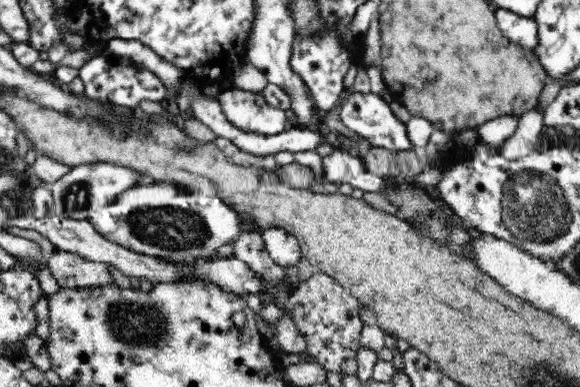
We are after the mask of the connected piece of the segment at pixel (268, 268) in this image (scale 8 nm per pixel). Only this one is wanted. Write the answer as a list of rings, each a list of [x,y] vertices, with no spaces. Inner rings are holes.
[[[259,231],[241,232],[234,243],[233,256],[245,261],[255,272],[262,272],[273,287],[284,278],[282,268],[275,265],[269,256],[262,234]]]

